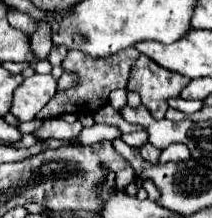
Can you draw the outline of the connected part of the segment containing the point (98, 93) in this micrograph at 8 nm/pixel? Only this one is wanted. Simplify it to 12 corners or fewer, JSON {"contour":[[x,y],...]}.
{"contour":[[70,49],[64,71],[78,85],[58,91],[38,113],[90,115],[128,83],[138,51],[90,57]]}

